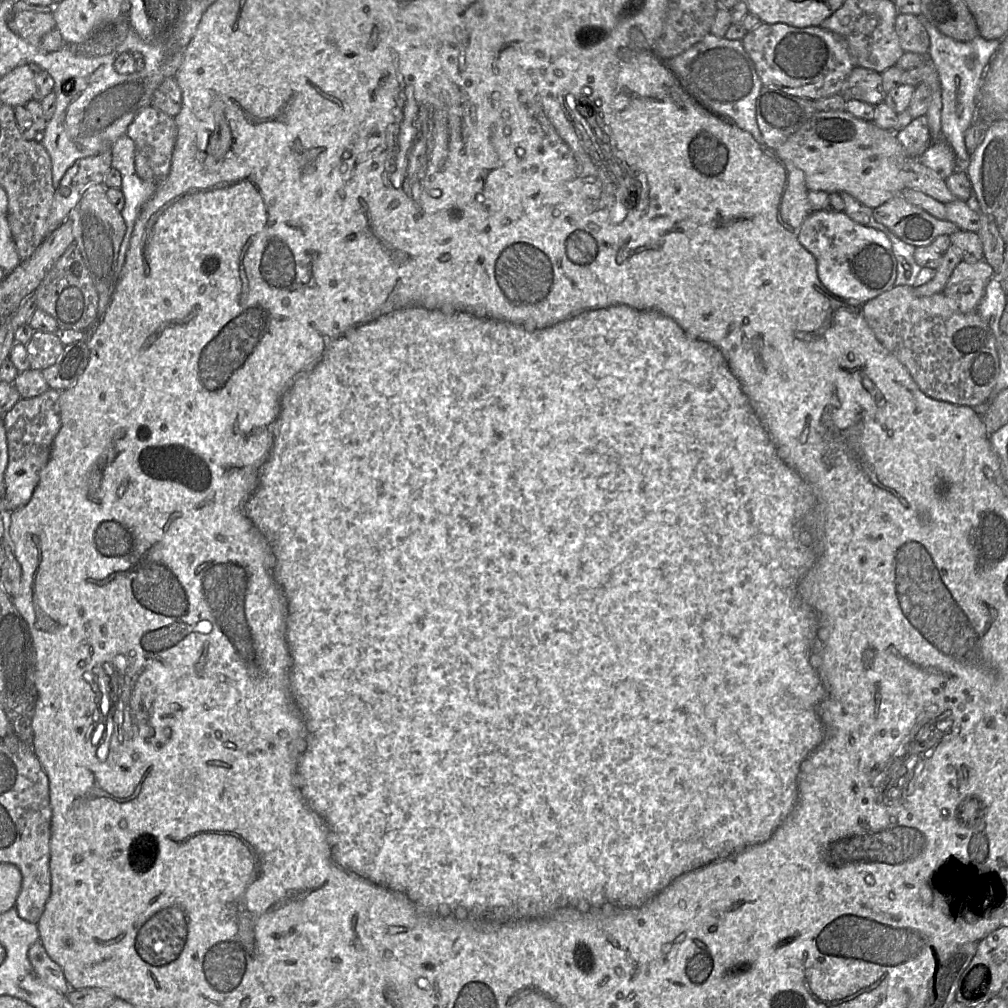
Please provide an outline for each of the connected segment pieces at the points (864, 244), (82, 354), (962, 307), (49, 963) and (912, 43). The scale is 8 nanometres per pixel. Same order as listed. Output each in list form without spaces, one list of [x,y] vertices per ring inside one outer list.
[[[812,211],[801,225],[799,241],[815,257],[821,283],[849,303],[862,306],[894,287],[897,260],[888,236],[853,221],[845,212]]]
[[[84,340],[64,346],[59,359],[50,367],[41,370],[49,387],[63,391],[73,387],[85,371],[90,351]]]
[[[962,260],[953,270],[943,291],[962,313],[977,311],[993,268],[985,261],[968,263]]]
[[[40,940],[31,945],[28,957],[38,978],[61,994],[70,991],[62,968],[47,954]]]
[[[898,13],[895,20],[895,31],[904,52],[928,55],[930,37],[918,16]]]

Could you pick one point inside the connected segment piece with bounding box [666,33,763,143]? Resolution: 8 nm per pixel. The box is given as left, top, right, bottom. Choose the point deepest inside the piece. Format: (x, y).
(718, 73)

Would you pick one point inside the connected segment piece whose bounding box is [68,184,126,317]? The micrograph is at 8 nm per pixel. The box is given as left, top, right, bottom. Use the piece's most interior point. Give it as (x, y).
(98, 227)

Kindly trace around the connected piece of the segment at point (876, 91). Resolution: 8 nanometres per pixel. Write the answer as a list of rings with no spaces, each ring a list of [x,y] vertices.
[[[855,67],[839,94],[846,101],[855,99],[875,106],[884,101],[886,93],[882,87],[881,73],[863,67]]]

